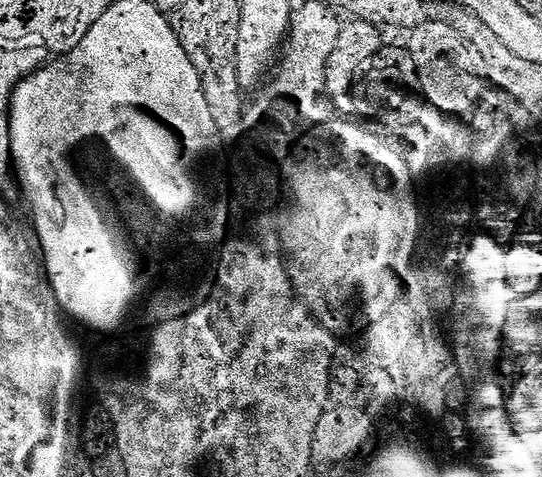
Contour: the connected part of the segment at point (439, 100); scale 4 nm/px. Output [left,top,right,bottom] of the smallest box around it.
[408,19,488,118]

